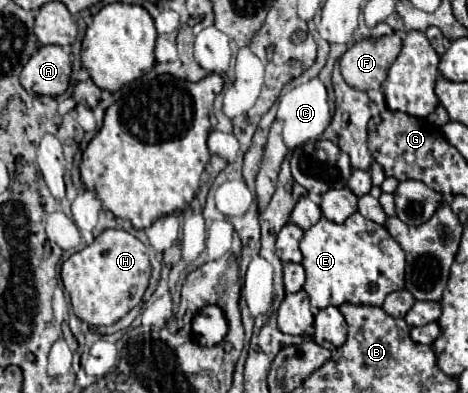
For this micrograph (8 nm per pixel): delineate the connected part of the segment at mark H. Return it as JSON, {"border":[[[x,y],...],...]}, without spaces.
{"border":[[[105,229],[91,245],[63,261],[61,279],[71,297],[73,313],[91,327],[113,325],[143,301],[149,285],[151,263],[147,247],[123,229]]]}

